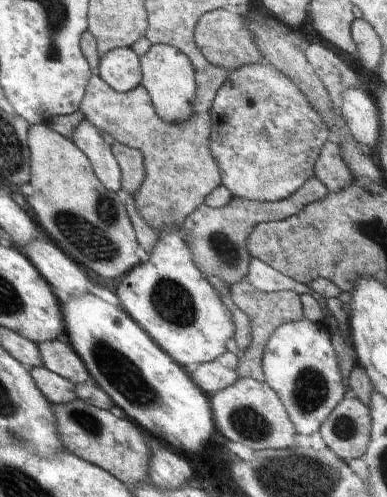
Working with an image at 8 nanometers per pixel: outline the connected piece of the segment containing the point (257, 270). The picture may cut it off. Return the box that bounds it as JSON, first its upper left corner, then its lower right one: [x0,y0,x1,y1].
[245,258,313,295]

